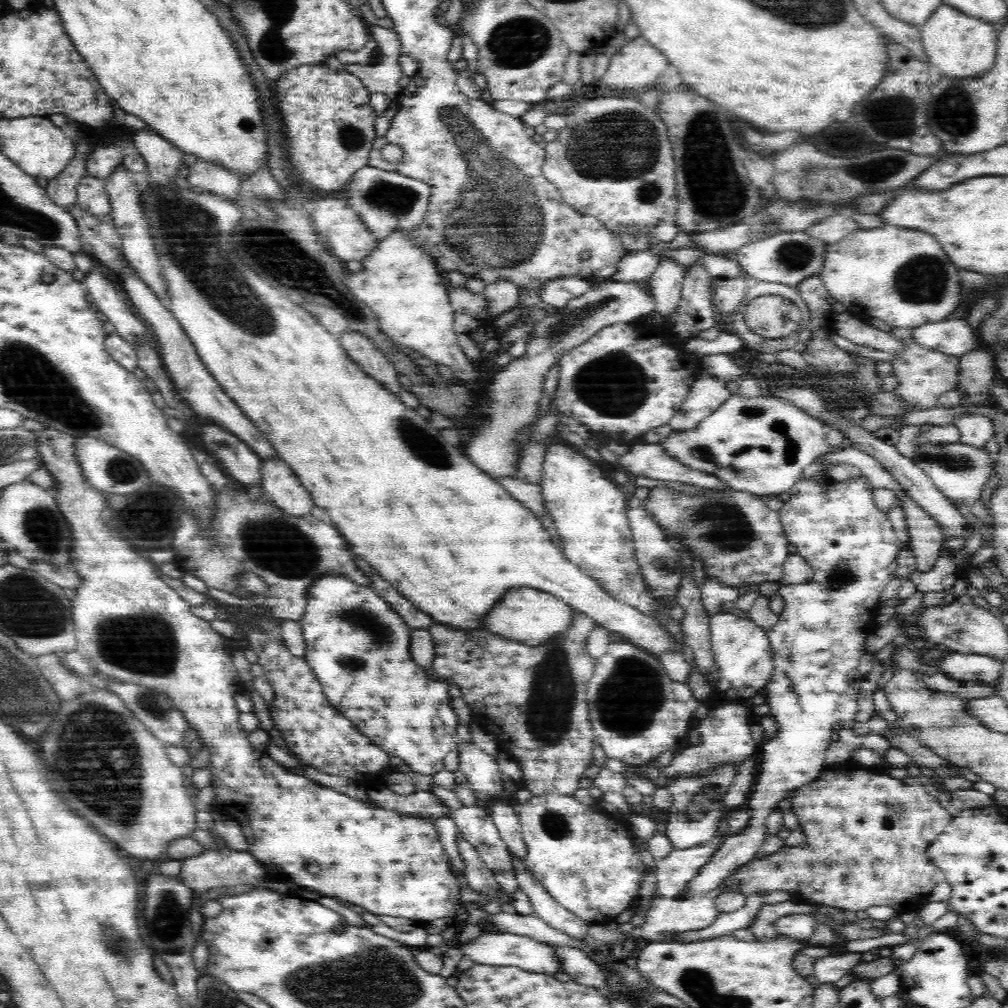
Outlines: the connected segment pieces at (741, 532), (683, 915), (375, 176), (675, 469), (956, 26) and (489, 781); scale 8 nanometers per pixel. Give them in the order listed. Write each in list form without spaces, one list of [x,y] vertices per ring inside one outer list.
[[[654,488],[648,502],[646,511],[649,518],[656,522],[659,528],[666,532],[680,536],[680,542],[698,552],[702,558],[706,572],[710,576],[716,576],[716,582],[724,583],[724,586],[734,587],[738,584],[760,585],[760,582],[780,581],[784,574],[784,561],[789,554],[788,539],[781,525],[779,511],[774,512],[766,506],[766,502],[760,496],[754,496],[751,492],[718,492],[710,490],[708,496],[694,496],[686,498],[666,488]]]
[[[714,889],[714,892],[692,896],[689,899],[670,898],[660,895],[653,895],[650,908],[645,916],[645,922],[633,930],[631,939],[650,941],[667,941],[667,935],[671,933],[682,933],[693,930],[700,930],[710,926],[720,914],[716,908],[716,897],[728,890]]]
[[[370,165],[361,168],[352,176],[345,194],[348,206],[358,215],[372,236],[375,236],[377,244],[394,230],[417,231],[428,212],[429,184]]]
[[[638,441],[631,444],[630,451],[618,456],[618,464],[631,472],[633,476],[644,476],[656,480],[672,480],[684,484],[697,484],[704,488],[729,488],[726,483],[708,472],[697,471],[678,463],[666,455],[659,444]]]
[[[947,3],[937,6],[936,12],[928,17],[921,30],[921,41],[927,63],[938,68],[938,76],[968,77],[987,71],[996,60],[998,26],[960,11]]]
[[[461,743],[463,747],[458,750],[460,755],[459,769],[464,772],[467,782],[482,801],[502,799],[504,792],[503,776],[499,769],[497,759],[484,753],[475,743]]]

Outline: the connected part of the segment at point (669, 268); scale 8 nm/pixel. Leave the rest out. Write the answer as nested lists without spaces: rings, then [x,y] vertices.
[[[671,257],[664,258],[650,278],[650,285],[657,300],[656,313],[668,319],[680,304],[685,267]]]

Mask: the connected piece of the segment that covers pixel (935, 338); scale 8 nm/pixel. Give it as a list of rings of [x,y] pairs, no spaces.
[[[961,319],[932,322],[914,329],[914,343],[924,349],[960,357],[976,350],[978,332]]]

